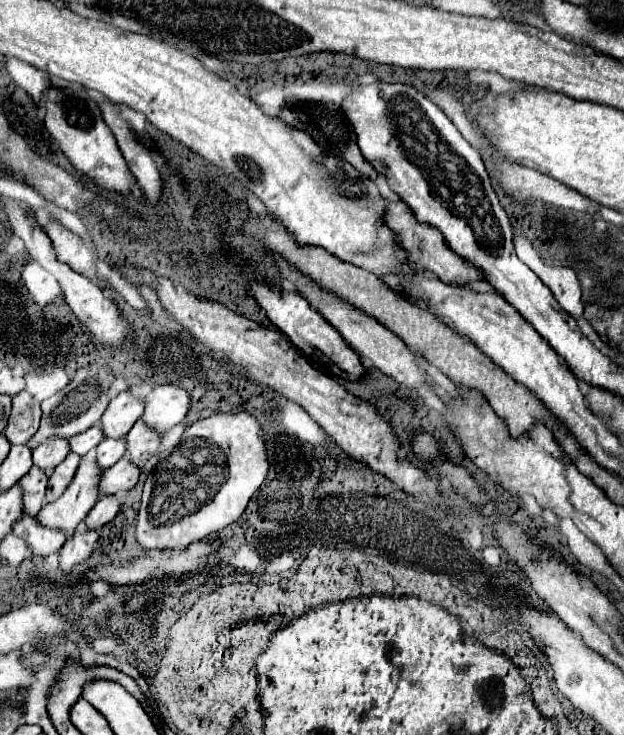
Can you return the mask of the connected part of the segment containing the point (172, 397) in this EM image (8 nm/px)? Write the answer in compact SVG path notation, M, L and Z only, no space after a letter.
M176 385L154 387L146 397L146 411L142 421L156 431L164 433L182 423L190 411L190 395Z

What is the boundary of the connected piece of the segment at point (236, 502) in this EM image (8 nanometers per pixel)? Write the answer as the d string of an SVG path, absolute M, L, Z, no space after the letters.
M246 411L216 413L194 421L186 427L172 453L156 463L144 483L136 515L138 545L146 551L184 549L228 527L244 513L248 501L264 483L268 469L264 431Z

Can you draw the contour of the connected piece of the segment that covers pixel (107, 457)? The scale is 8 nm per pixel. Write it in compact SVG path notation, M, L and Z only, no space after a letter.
M106 437L106 439L98 445L98 457L96 457L96 461L98 461L98 465L100 465L102 469L108 469L108 467L112 467L118 459L122 459L124 453L126 453L126 441L124 441L124 437L120 437L120 439Z

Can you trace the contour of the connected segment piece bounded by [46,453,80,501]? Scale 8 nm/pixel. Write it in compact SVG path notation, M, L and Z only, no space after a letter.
M68 453L68 457L62 461L62 465L58 465L52 475L50 475L50 481L48 481L48 491L46 491L46 499L48 501L56 501L64 489L70 485L74 473L76 473L76 467L80 463L80 455L76 453Z

